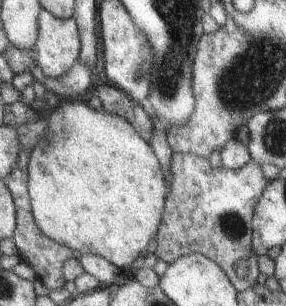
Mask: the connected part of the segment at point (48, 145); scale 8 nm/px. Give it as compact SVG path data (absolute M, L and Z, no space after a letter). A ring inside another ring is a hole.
M51 99L50 106L43 112L37 115L37 119L43 118L48 125L48 129L44 131L42 137L38 137L26 167L28 175L27 192L31 205L31 212L34 217L36 226L46 237L72 249L79 251L81 254L94 254L110 261L116 267L128 267L132 265L136 259L140 258L142 252L146 250L149 243L155 239L156 232L162 223L162 215L164 215L164 204L168 199L169 188L154 149L151 143L144 141L138 131L132 127L129 121L126 121L119 115L106 113L103 109L93 109L88 107L88 104L82 102L81 99Z

